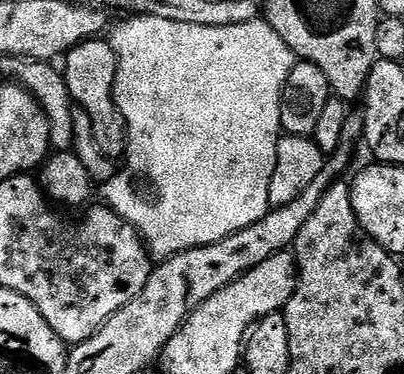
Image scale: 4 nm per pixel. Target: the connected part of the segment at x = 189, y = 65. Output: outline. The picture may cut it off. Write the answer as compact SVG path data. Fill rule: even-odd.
M130 16L125 20L127 22L120 23L119 26L113 30L110 39L108 39L108 45L110 49L114 51L114 61L116 63L116 69L114 71L114 101L118 103L118 113L122 114L126 121L126 153L124 155L124 162L130 165L131 171L122 170L119 174L114 174L107 180L106 198L104 198L104 202L105 205L115 210L126 222L130 222L134 225L134 229L137 230L138 235L140 235L143 242L145 242L147 251L149 251L155 259L165 260L171 258L174 254L179 254L185 250L191 250L197 246L216 244L228 236L232 236L236 232L248 228L248 224L256 224L256 220L260 220L271 209L270 181L272 180L274 169L276 168L276 148L278 147L278 139L283 133L282 121L280 120L280 100L282 99L282 89L288 80L288 72L292 72L296 59L294 53L288 48L288 44L284 44L284 40L280 40L278 33L276 33L264 20L249 22L248 24L232 24L228 28L200 28L200 24L176 24L176 20L160 20L159 18L148 18L145 16ZM133 173L136 177L143 178L143 180L150 185L150 191L148 191L143 198L138 198L138 190L134 187Z

